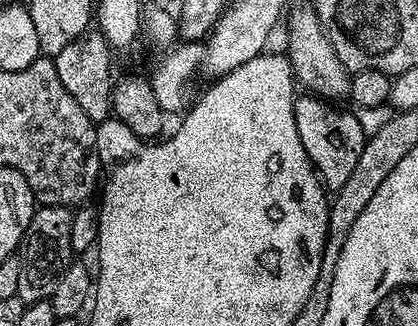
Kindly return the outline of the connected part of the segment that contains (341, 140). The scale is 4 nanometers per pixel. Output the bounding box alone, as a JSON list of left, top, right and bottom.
[295,96,365,188]

